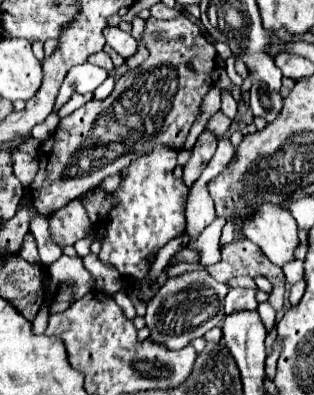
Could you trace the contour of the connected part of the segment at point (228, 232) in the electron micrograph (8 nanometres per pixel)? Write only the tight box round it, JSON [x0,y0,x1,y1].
[219,219,235,247]

